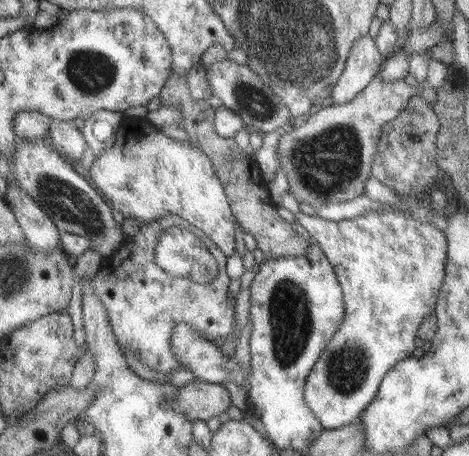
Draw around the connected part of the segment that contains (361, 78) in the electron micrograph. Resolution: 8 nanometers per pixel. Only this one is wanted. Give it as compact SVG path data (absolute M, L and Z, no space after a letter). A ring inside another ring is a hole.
M366 34L352 44L346 66L332 87L333 104L346 104L354 100L364 90L379 70L386 58L378 51L375 40Z

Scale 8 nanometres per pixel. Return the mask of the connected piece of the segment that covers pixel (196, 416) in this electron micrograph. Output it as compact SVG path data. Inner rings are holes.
M196 380L177 387L177 396L173 397L171 406L181 414L184 414L188 421L193 423L198 420L208 421L210 418L219 417L222 412L228 411L231 405L230 392L221 384Z

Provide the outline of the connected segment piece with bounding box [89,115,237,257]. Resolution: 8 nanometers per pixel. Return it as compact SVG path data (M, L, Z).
M125 115L118 127L116 142L93 160L89 171L101 196L110 202L112 208L120 210L124 218L135 218L139 224L146 224L164 215L178 215L210 239L227 257L234 254L234 222L237 220L224 193L222 181L216 176L212 161L196 145L166 137L144 117Z

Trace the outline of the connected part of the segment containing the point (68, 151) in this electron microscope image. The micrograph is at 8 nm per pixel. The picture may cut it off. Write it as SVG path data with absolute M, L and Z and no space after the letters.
M52 119L48 137L53 147L60 147L60 154L72 160L82 158L84 146L83 132L73 122Z

